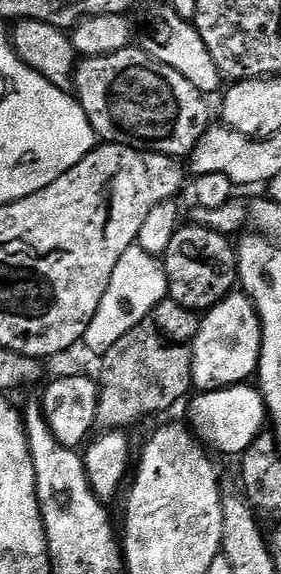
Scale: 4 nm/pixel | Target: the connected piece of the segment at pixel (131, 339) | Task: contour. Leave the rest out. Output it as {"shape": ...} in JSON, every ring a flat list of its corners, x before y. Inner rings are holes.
{"shape":[[167,301,152,309,140,325,119,335,116,345,104,352,101,356,102,376,96,379,97,426,102,427,103,432,130,429,133,423,176,406,191,394,192,353,199,322,195,312]]}

